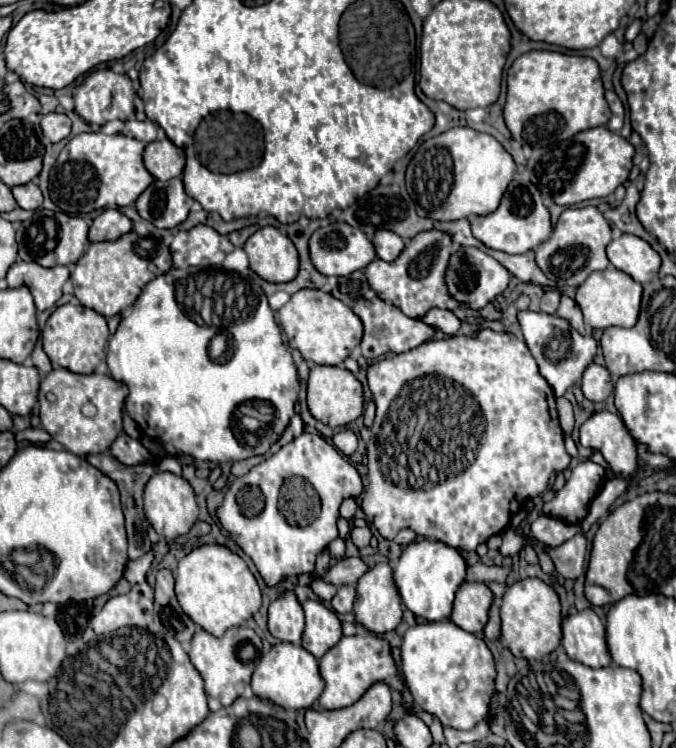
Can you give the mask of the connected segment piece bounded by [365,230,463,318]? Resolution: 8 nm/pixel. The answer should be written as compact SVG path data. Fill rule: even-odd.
M423 230L407 242L405 250L393 260L385 262L381 258L375 258L365 274L371 284L371 288L377 292L379 298L385 302L393 302L397 308L401 308L411 318L423 318L431 308L443 308L443 310L455 310L463 306L463 302L455 300L445 284L445 270L449 266L449 258L453 254L453 242L447 232L441 230Z

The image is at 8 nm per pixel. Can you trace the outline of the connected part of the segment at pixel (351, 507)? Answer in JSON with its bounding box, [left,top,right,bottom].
[340,498,359,521]

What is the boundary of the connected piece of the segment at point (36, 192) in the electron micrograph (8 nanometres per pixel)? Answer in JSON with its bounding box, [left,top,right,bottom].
[13,182,43,210]

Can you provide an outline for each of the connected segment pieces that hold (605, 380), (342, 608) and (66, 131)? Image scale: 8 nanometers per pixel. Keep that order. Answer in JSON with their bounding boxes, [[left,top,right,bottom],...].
[[583,364,613,402],[333,586,355,614],[41,112,71,142]]

